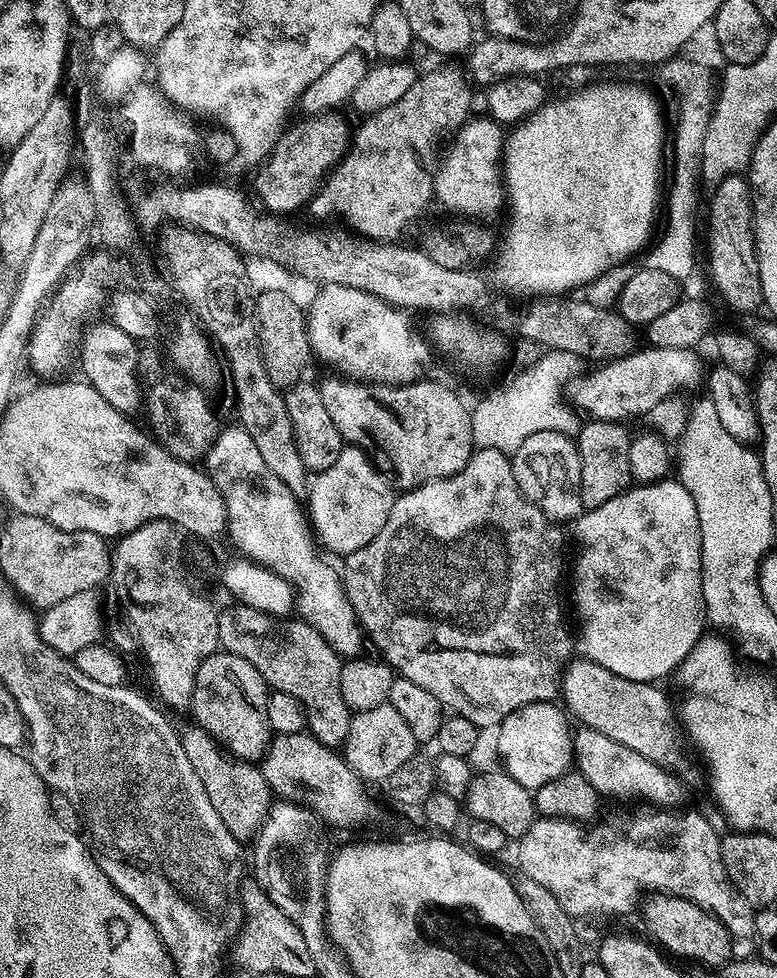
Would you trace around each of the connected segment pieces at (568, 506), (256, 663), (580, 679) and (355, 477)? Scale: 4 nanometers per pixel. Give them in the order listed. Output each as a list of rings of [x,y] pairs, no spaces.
[[[542,430],[526,439],[515,455],[511,457],[512,469],[522,494],[534,506],[544,511],[553,522],[575,522],[584,515],[586,509],[582,502],[580,483],[582,466],[576,449],[575,439],[558,432]]]
[[[237,603],[235,607],[229,612],[226,610],[220,612],[218,628],[220,648],[230,654],[238,654],[238,658],[246,658],[246,662],[250,662],[250,666],[254,666],[254,670],[262,674],[262,678],[272,692],[290,694],[290,698],[294,698],[304,708],[306,728],[311,736],[327,747],[339,749],[350,734],[353,718],[353,713],[342,696],[341,657],[325,642],[322,634],[318,634],[318,630],[303,618],[271,616],[262,610],[254,610],[241,603]]]
[[[576,658],[564,670],[563,700],[563,707],[573,717],[576,715],[583,727],[606,734],[606,738],[642,754],[642,758],[650,758],[650,762],[663,768],[677,770],[687,766],[688,760],[684,757],[686,736],[677,709],[655,683],[622,678],[606,670],[606,666],[598,666],[598,662]]]
[[[345,447],[338,462],[319,473],[315,480],[316,485],[310,488],[308,496],[312,502],[310,512],[318,528],[320,523],[334,551],[341,552],[341,557],[346,558],[351,552],[362,550],[378,538],[392,513],[394,488],[389,477],[380,471],[365,449]]]

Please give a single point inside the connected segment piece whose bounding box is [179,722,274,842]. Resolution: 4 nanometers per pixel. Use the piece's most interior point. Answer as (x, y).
(237, 789)

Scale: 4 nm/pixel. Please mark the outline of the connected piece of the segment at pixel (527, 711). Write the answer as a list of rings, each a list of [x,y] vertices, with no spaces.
[[[552,702],[522,706],[514,710],[514,714],[507,716],[498,725],[498,731],[495,733],[496,752],[504,763],[501,764],[503,771],[507,772],[510,778],[514,778],[514,782],[522,782],[522,786],[530,790],[546,786],[546,782],[554,782],[574,764],[574,732],[571,727],[568,729],[569,717],[559,707],[556,709],[556,706]]]

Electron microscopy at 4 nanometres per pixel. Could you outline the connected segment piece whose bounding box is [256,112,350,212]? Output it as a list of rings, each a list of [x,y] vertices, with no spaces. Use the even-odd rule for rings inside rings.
[[[332,112],[313,117],[289,148],[281,147],[273,151],[267,162],[259,169],[261,172],[256,176],[256,196],[264,203],[266,211],[296,212],[299,208],[303,209],[315,196],[328,172],[335,168],[347,152],[350,143],[350,128],[348,132],[347,124],[337,116],[337,113]]]

